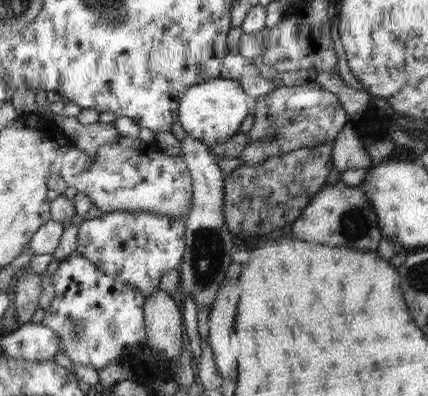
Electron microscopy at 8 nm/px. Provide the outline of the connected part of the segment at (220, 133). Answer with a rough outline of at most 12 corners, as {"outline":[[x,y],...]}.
{"outline":[[223,76],[180,98],[185,132],[207,146],[239,132],[247,93]]}

